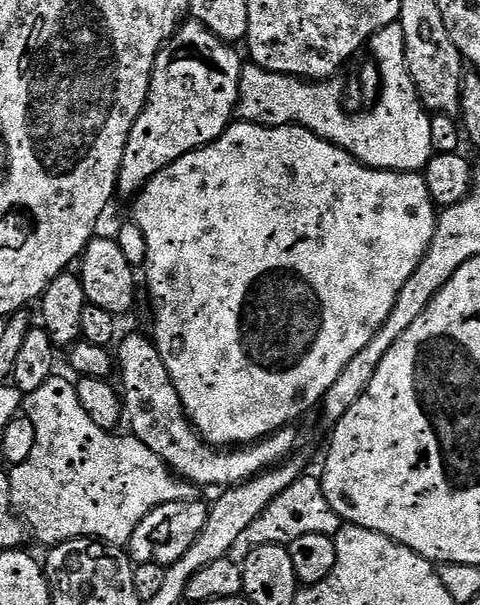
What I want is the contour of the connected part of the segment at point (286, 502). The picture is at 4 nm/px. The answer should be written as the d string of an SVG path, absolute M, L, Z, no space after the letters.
M308 474L291 484L289 488L286 489L281 496L277 497L276 500L268 506L265 512L247 528L243 534L243 543L251 547L264 545L289 546L291 543L300 539L301 536L318 534L333 537L335 534L338 534L343 524L342 518L328 503L327 497L324 496L321 479L316 476L312 478Z

